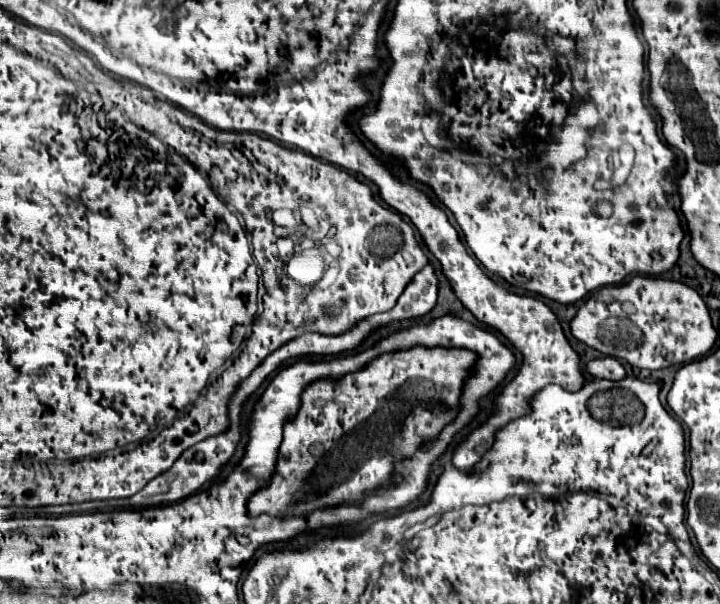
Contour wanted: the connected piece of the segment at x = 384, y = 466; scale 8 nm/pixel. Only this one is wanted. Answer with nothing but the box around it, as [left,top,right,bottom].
[249,347,475,515]

